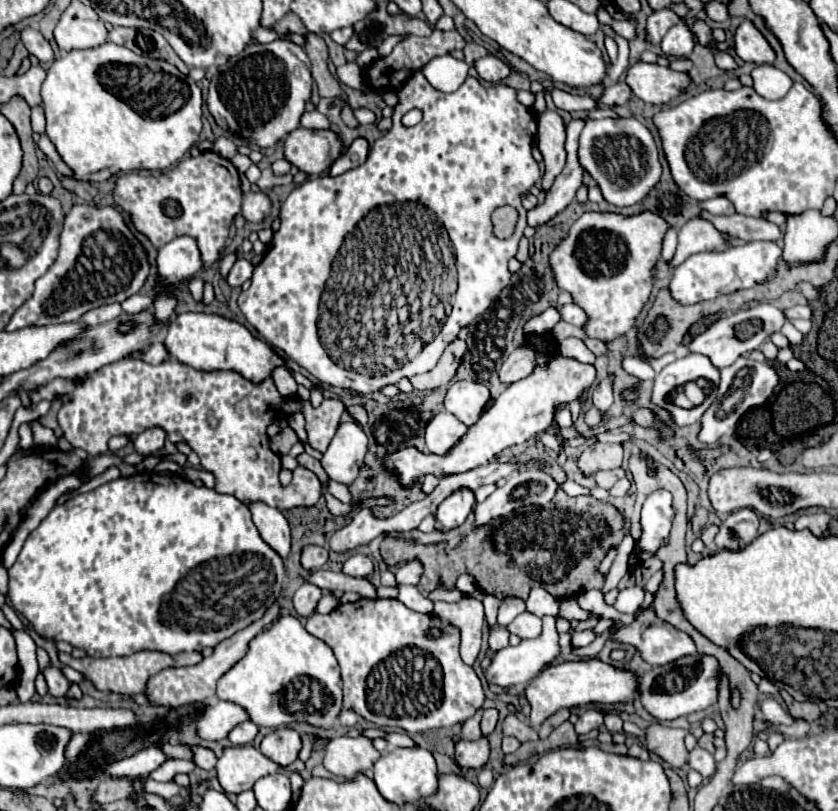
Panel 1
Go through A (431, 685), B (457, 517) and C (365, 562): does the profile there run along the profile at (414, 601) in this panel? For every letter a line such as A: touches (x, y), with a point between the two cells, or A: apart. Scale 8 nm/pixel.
A: touches (411, 608)
B: apart
C: apart

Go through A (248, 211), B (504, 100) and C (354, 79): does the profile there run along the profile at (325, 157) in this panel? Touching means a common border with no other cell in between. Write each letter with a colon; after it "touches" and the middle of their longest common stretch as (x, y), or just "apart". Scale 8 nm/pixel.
A: apart
B: touches (318, 175)
C: apart

